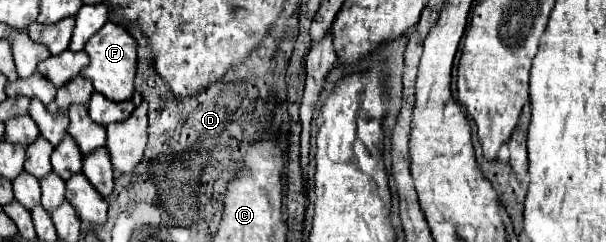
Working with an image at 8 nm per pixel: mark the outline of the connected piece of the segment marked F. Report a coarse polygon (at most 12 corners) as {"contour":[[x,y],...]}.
{"contour":[[108,21],[86,43],[92,79],[106,99],[134,91],[136,39]]}

